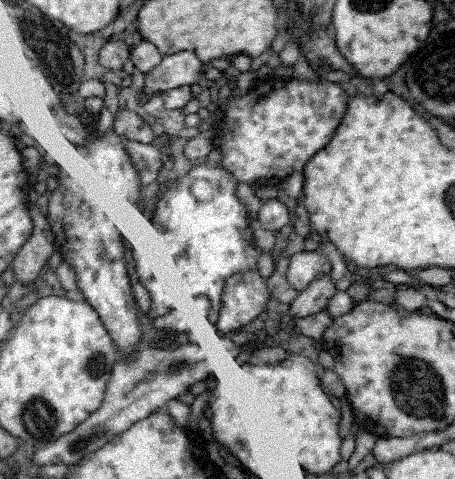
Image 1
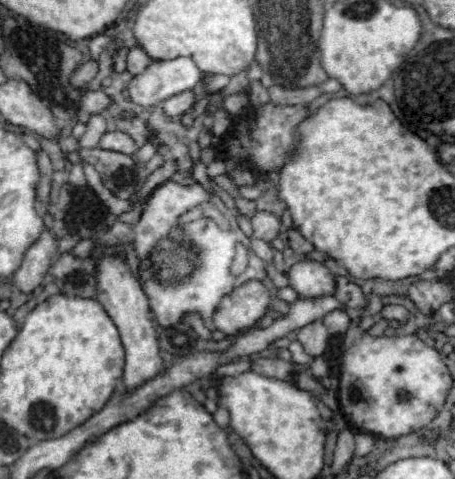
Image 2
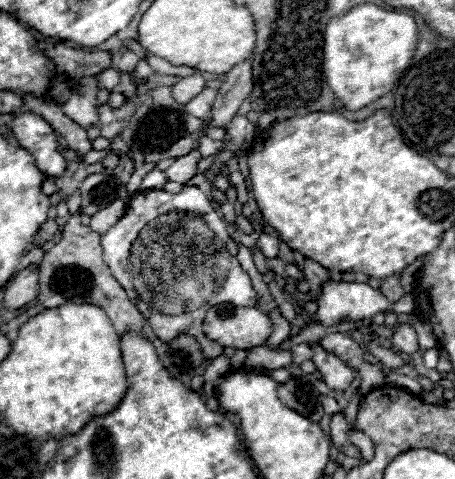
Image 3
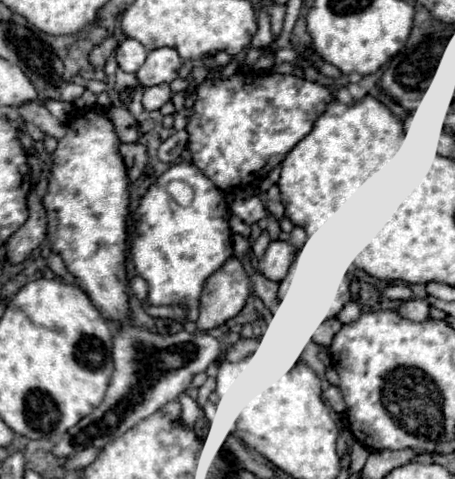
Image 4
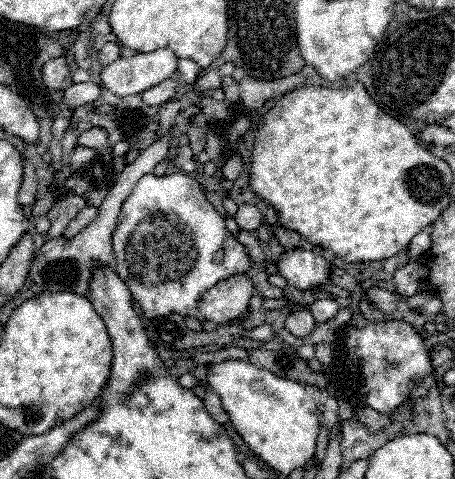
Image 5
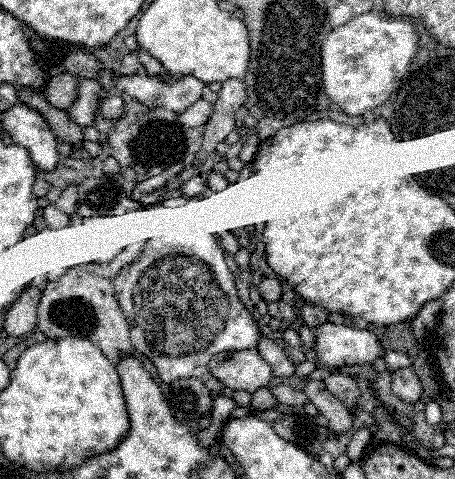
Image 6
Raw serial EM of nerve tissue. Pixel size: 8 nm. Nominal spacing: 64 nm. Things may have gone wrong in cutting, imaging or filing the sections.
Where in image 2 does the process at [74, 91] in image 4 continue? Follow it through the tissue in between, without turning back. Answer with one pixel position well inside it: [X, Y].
[93, 102]

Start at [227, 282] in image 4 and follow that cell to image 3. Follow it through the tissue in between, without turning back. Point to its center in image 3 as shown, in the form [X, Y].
[238, 327]

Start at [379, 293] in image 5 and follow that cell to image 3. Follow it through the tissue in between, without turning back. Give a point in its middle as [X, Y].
[405, 338]

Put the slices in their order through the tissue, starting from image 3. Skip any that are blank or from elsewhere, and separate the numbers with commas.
3, 6, 5, 2, 1, 4

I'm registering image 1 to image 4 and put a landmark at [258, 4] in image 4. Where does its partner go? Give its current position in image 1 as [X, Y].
[282, 1]

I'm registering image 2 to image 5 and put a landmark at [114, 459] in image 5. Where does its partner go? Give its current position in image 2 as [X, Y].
[122, 468]

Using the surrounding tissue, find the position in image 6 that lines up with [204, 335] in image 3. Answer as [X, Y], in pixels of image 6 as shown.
[207, 382]

